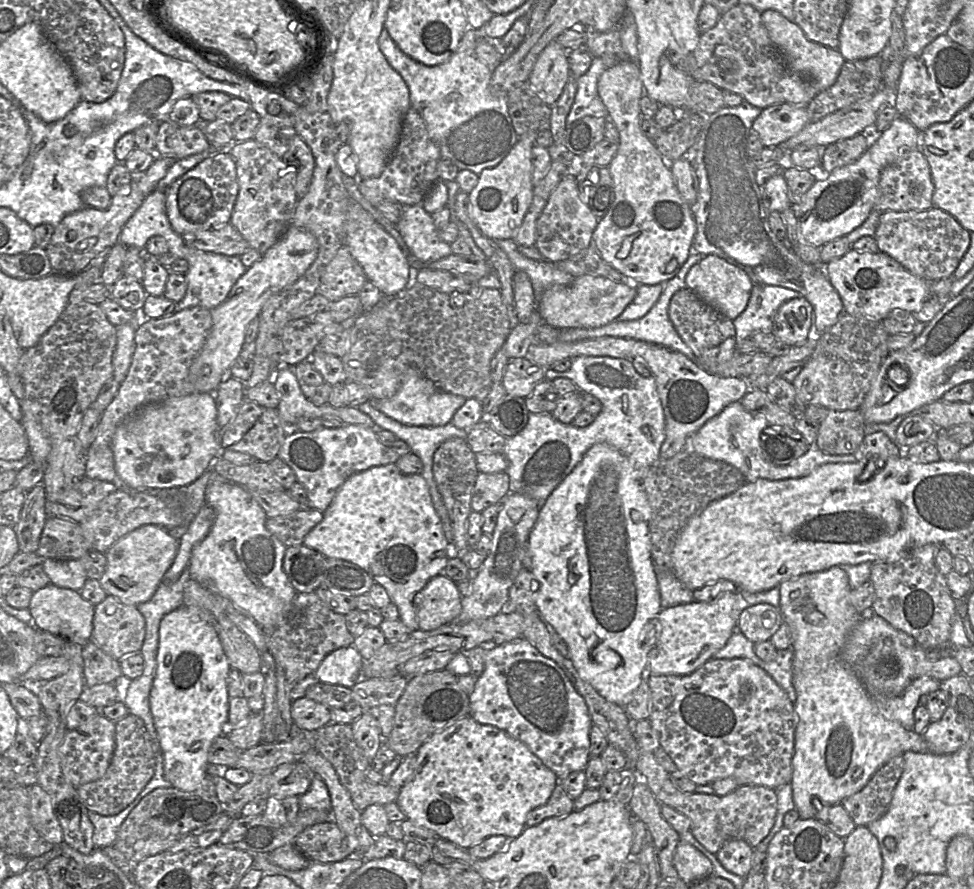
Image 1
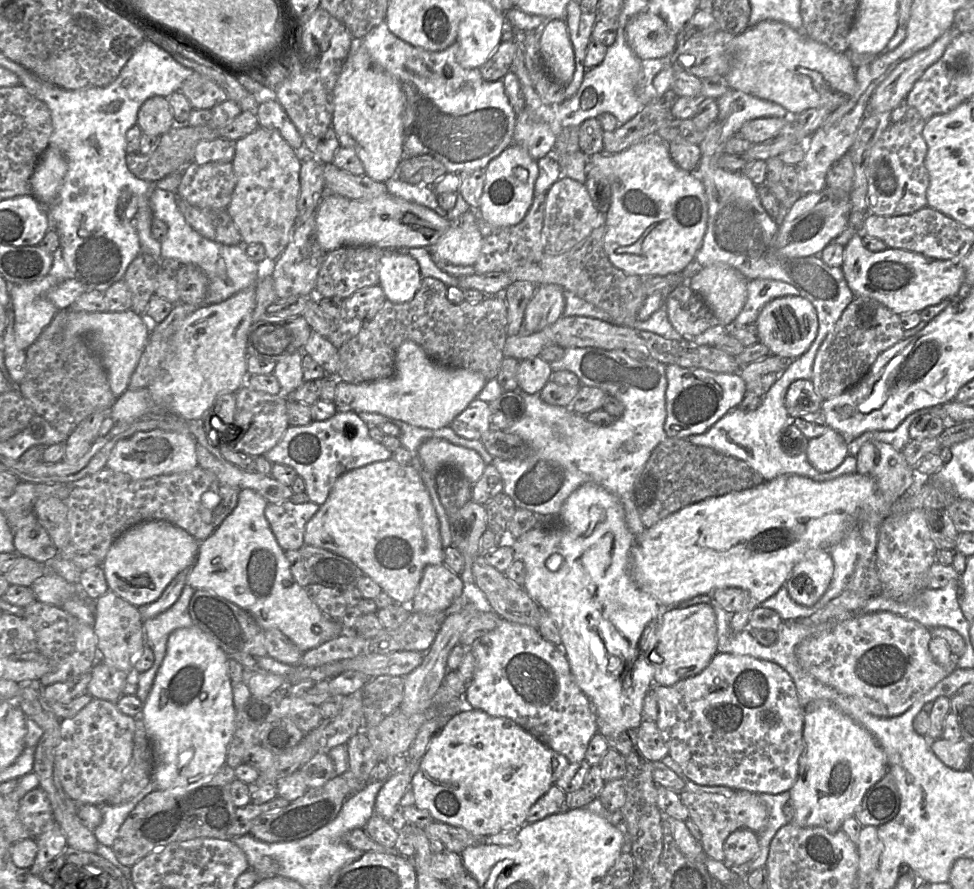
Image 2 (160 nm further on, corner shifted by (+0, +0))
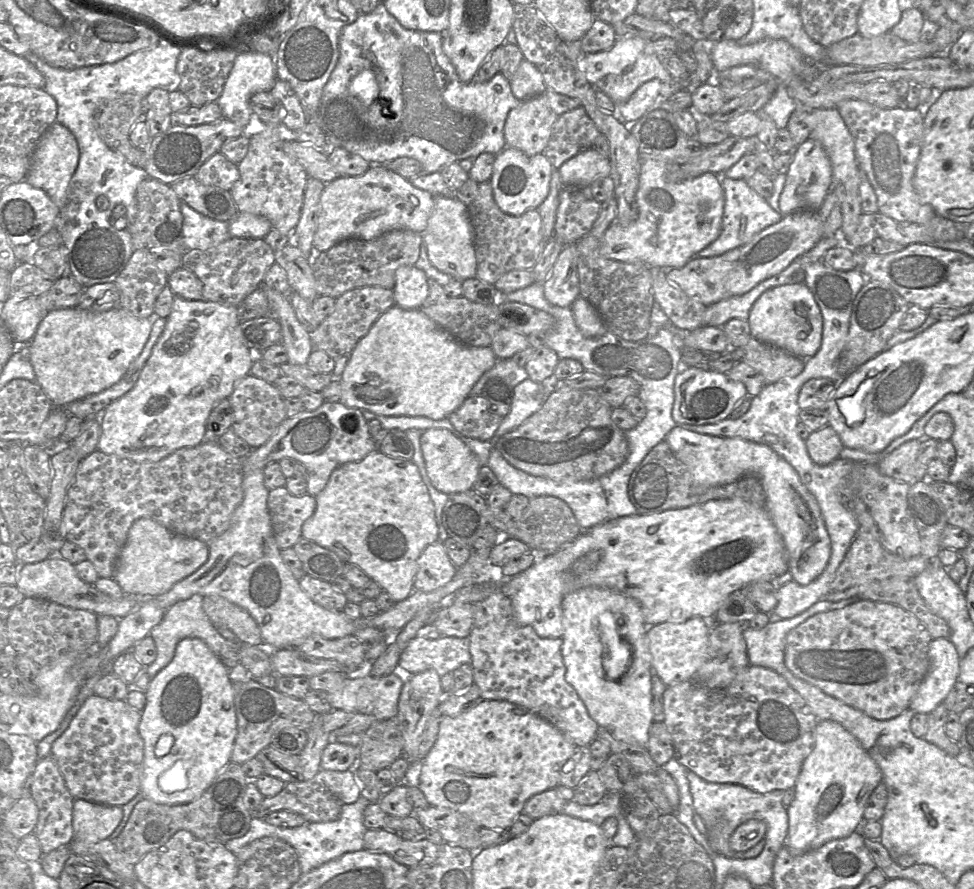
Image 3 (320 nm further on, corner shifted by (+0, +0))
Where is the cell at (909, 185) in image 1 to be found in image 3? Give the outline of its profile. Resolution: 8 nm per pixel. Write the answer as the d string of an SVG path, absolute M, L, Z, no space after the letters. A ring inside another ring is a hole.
M849 99L841 101L836 109L841 115L854 141L855 156L861 171L873 187L877 198L878 213L900 222L926 224L937 214L933 208L925 203L913 186L913 176L921 152L923 139L923 117L916 109L878 108L868 102Z

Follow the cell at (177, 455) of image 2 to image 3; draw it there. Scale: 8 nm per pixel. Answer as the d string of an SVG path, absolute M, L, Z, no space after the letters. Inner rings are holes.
M175 296L170 315L166 318L166 325L161 336L152 349L151 355L144 365L139 378L134 387L119 399L110 403L100 416L101 435L97 450L107 455L116 455L121 458L129 459L134 462L158 462L174 453L176 450L185 447L194 447L207 440L208 429L207 419L212 409L222 400L231 396L236 384L250 370L255 359L255 354L244 343L240 330L241 321L238 318L237 306L223 305L213 301L205 300L186 300Z

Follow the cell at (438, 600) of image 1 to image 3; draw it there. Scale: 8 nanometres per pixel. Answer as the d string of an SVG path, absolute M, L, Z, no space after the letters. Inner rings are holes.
M439 540L423 550L417 565L414 589L422 592L431 592L446 585L457 572L457 567L445 550L444 542Z

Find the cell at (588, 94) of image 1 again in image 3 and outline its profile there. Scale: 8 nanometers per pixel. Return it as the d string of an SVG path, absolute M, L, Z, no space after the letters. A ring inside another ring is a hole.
M653 79L642 84L626 101L616 104L617 111L627 122L640 119L649 108L660 101L661 81Z

